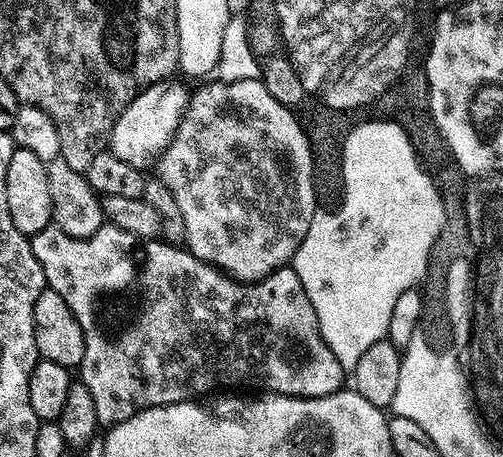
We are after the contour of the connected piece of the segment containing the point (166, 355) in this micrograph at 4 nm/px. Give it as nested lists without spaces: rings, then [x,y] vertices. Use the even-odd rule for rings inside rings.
[[[49,225],[37,235],[31,236],[30,242],[34,257],[38,257],[38,265],[42,265],[45,284],[54,293],[58,293],[58,297],[62,297],[62,301],[70,307],[82,329],[84,352],[78,368],[78,374],[80,374],[78,379],[79,382],[86,385],[86,389],[90,389],[90,394],[94,397],[94,410],[98,412],[98,421],[105,428],[111,429],[117,423],[126,421],[138,414],[139,411],[145,411],[151,407],[168,407],[171,403],[199,400],[204,397],[200,395],[206,394],[207,391],[216,391],[219,387],[228,387],[224,389],[240,389],[236,387],[267,388],[271,394],[293,395],[299,399],[313,399],[341,390],[343,383],[340,382],[343,379],[345,382],[346,373],[341,370],[338,361],[330,353],[330,349],[320,332],[318,317],[314,313],[314,305],[310,305],[310,297],[306,297],[306,289],[302,289],[302,281],[298,281],[298,273],[291,265],[279,267],[274,273],[270,273],[264,279],[259,279],[257,283],[242,283],[193,255],[189,257],[188,265],[192,265],[194,271],[100,271],[98,265],[100,265],[100,237],[102,235],[99,233],[102,233],[102,227],[98,229],[98,233],[94,233],[89,239],[75,239],[66,233],[62,233],[62,229]]]

